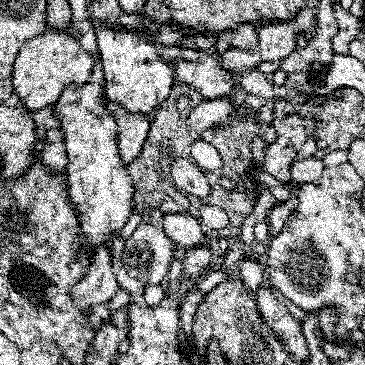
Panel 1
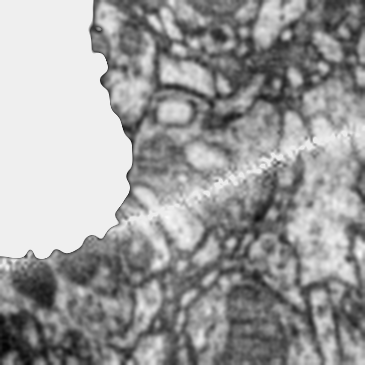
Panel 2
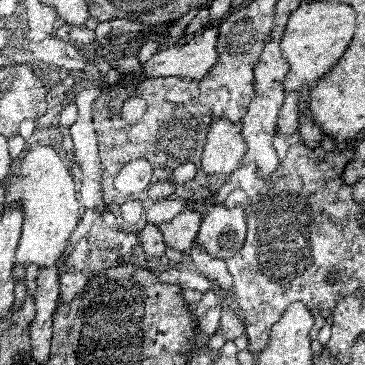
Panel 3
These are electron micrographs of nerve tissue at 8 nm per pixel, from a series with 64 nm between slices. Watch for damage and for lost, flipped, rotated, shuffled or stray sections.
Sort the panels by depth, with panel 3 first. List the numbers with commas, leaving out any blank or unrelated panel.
3, 2, 1

